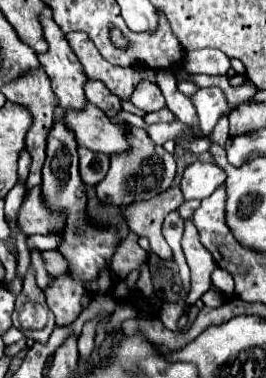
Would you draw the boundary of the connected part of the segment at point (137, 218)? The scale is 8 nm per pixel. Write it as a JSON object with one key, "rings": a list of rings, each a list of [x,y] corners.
{"rings":[[[173,186],[159,196],[143,202],[133,202],[121,210],[121,216],[127,220],[129,232],[145,236],[150,240],[150,249],[163,260],[173,260],[173,252],[161,234],[161,224],[165,216],[183,204],[183,192],[179,186]]]}

